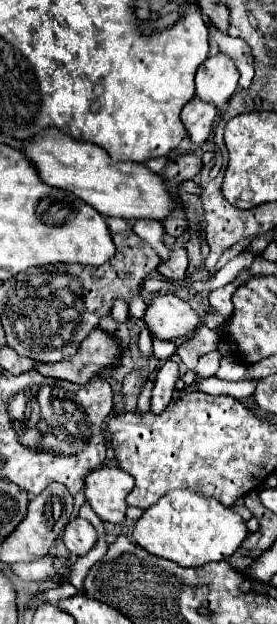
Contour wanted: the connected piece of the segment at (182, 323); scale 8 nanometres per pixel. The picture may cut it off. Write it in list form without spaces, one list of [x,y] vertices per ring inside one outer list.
[[[175,294],[153,296],[147,302],[143,322],[157,340],[177,340],[191,336],[201,324],[193,308]]]

